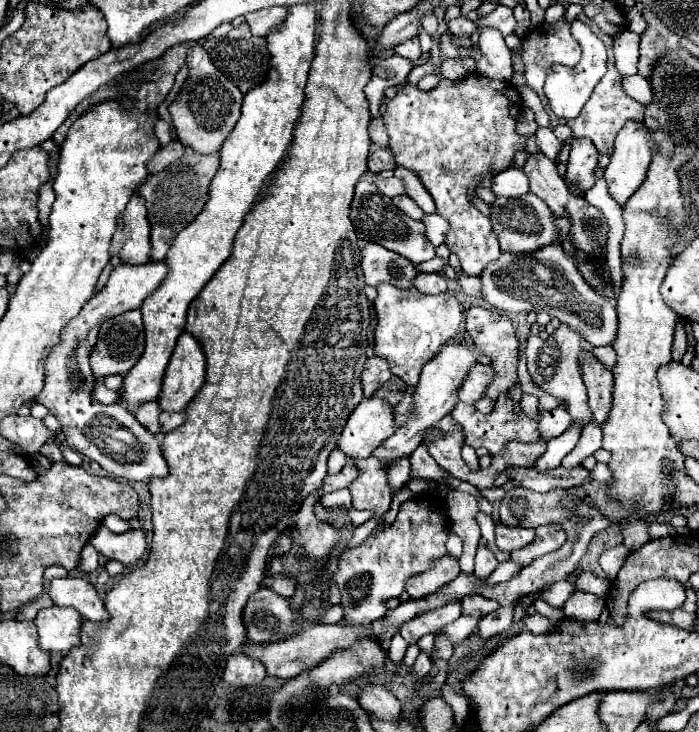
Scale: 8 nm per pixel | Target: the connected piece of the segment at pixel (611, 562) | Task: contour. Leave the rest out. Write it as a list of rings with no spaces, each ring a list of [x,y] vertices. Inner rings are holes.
[[[616,546],[616,548],[610,548],[610,550],[602,552],[602,556],[598,558],[598,562],[600,562],[600,566],[602,566],[602,570],[604,570],[604,574],[606,574],[608,580],[616,578],[616,574],[622,568],[626,556],[628,556],[628,550],[624,546]]]

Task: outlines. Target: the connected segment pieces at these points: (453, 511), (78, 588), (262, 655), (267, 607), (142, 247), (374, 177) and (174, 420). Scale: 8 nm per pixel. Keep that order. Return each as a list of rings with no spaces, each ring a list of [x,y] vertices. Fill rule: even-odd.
[[[450,490],[446,496],[446,504],[450,510],[450,530],[464,542],[464,552],[458,560],[460,568],[462,572],[470,574],[480,540],[480,528],[474,520],[474,514],[478,512],[478,498],[460,490]]]
[[[64,578],[64,580],[52,580],[48,596],[54,600],[68,600],[60,602],[58,606],[72,606],[76,608],[86,620],[110,620],[110,614],[104,606],[104,600],[98,596],[96,588],[84,580],[84,578]]]
[[[312,624],[302,628],[298,634],[288,636],[286,640],[268,644],[268,646],[252,646],[252,644],[244,644],[244,654],[260,660],[266,666],[266,672],[270,676],[278,676],[278,678],[292,678],[298,676],[304,670],[314,668],[316,664],[320,664],[324,658],[328,658],[336,648],[346,648],[348,644],[354,644],[358,640],[358,636],[362,634],[362,628],[346,628],[342,624]]]
[[[260,588],[250,596],[244,610],[244,624],[248,628],[248,640],[256,644],[296,632],[290,600],[276,596],[270,588]]]
[[[134,194],[128,208],[120,214],[110,256],[118,256],[124,264],[148,264],[150,248],[150,222],[146,218],[144,198]]]
[[[368,172],[366,174],[366,178],[370,176],[370,180],[378,186],[378,190],[382,192],[382,194],[386,194],[386,196],[390,196],[390,198],[394,198],[394,196],[398,196],[398,194],[404,194],[404,184],[398,180],[398,178],[380,178],[378,174],[372,174],[372,172]]]
[[[162,412],[160,414],[160,426],[162,426],[164,432],[170,432],[170,430],[178,428],[182,422],[184,422],[184,412],[178,412],[178,414],[174,414],[174,412]]]

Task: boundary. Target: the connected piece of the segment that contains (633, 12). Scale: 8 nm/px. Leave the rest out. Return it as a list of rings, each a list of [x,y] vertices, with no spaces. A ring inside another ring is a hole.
[[[630,7],[625,14],[627,29],[641,35],[647,26],[642,14],[634,7]]]

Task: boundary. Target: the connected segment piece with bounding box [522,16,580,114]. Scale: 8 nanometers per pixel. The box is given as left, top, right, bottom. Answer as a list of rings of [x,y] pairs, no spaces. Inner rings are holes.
[[[562,16],[556,24],[540,24],[536,26],[532,32],[528,32],[522,40],[522,58],[524,58],[524,66],[526,66],[526,84],[540,96],[544,108],[548,114],[552,114],[552,110],[548,110],[548,100],[542,92],[544,86],[544,78],[548,74],[548,68],[552,64],[564,64],[564,66],[576,66],[580,60],[580,46],[572,40],[570,36],[570,22],[566,22],[566,18]]]

